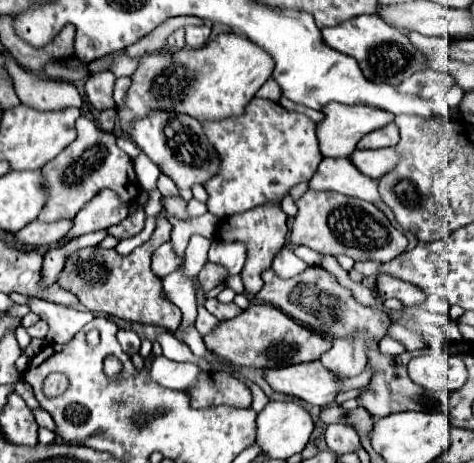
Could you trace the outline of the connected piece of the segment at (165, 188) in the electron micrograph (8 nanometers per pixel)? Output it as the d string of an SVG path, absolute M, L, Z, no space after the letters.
M162 174L160 180L158 180L158 190L160 190L162 196L178 196L178 188L176 188L176 184L174 184L170 178L166 178L164 174Z

